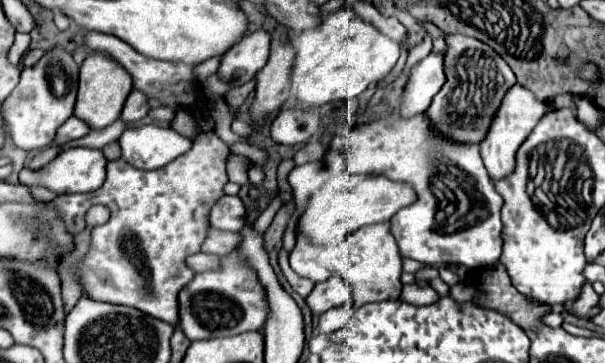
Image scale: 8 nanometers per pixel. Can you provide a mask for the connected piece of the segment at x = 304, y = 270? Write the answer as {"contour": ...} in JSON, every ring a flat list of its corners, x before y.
{"contour":[[298,235,296,245,290,253,290,267,300,275,300,277,308,277,314,283,326,281,330,277,330,271,322,265,318,265,318,253,322,251,322,245,314,245,310,243,310,239,306,239,304,235]]}

